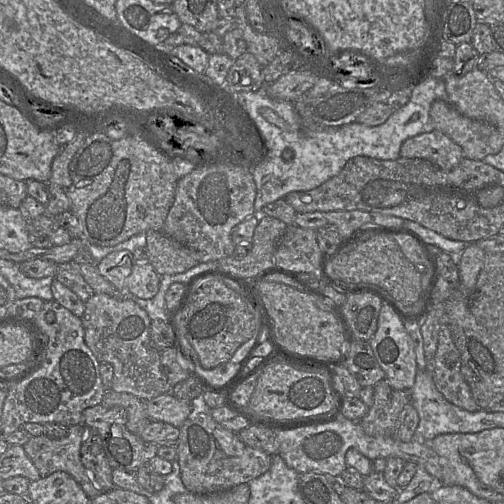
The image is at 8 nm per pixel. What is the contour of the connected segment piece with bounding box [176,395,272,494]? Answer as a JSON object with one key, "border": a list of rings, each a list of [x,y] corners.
{"border":[[[202,395],[193,400],[191,406],[190,416],[179,427],[176,447],[181,480],[189,492],[212,494],[226,491],[249,483],[270,469],[272,456],[246,445],[237,433],[220,426],[207,410]]]}

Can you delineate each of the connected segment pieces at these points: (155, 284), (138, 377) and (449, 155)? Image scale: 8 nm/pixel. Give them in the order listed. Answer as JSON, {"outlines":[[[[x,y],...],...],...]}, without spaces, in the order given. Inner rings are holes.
{"outlines":[[[[149,259],[139,260],[126,279],[126,290],[140,299],[151,299],[159,291],[160,277]]],[[[94,293],[85,303],[81,319],[86,345],[99,363],[106,362],[113,367],[112,390],[134,395],[143,401],[172,391],[162,371],[161,352],[151,346],[152,320],[135,301]]],[[[439,130],[406,139],[400,156],[428,160],[443,170],[451,170],[464,158],[462,148]]]]}

